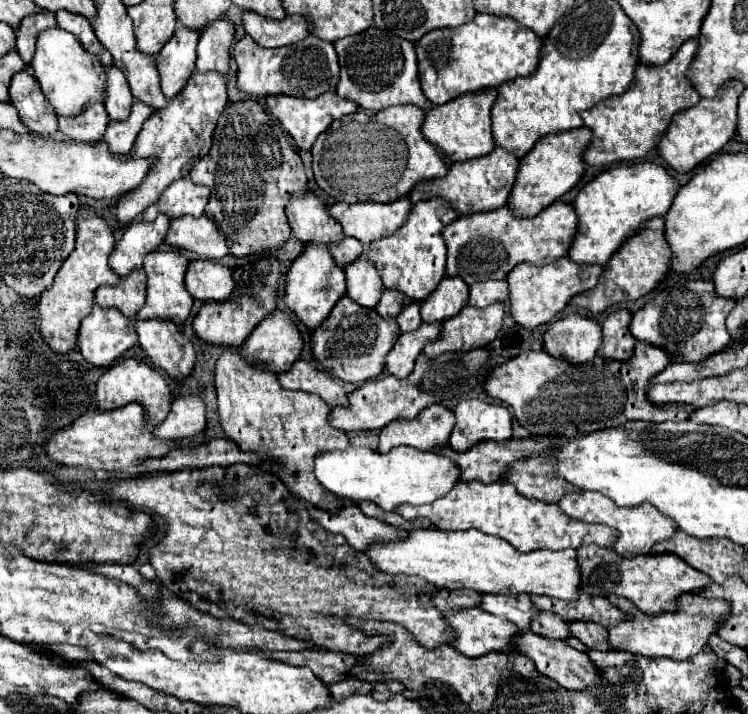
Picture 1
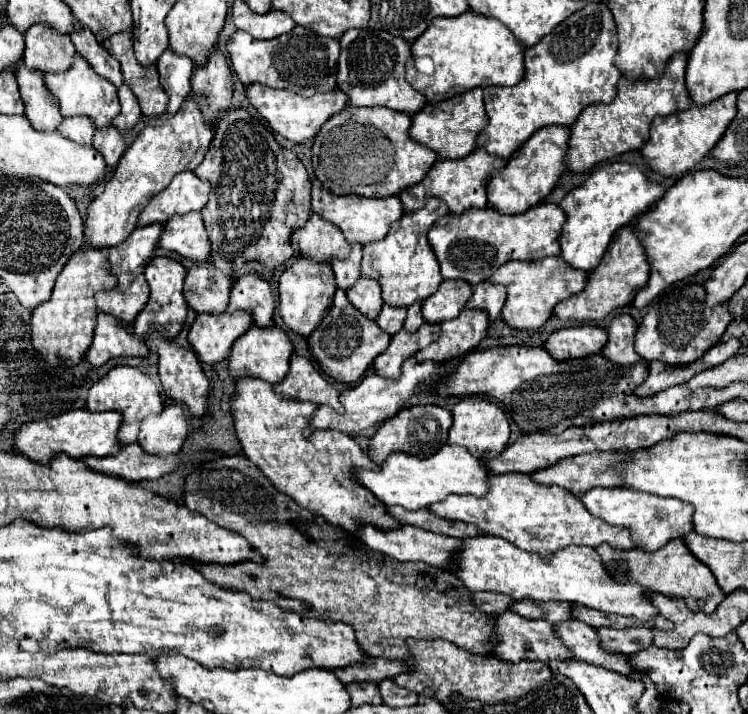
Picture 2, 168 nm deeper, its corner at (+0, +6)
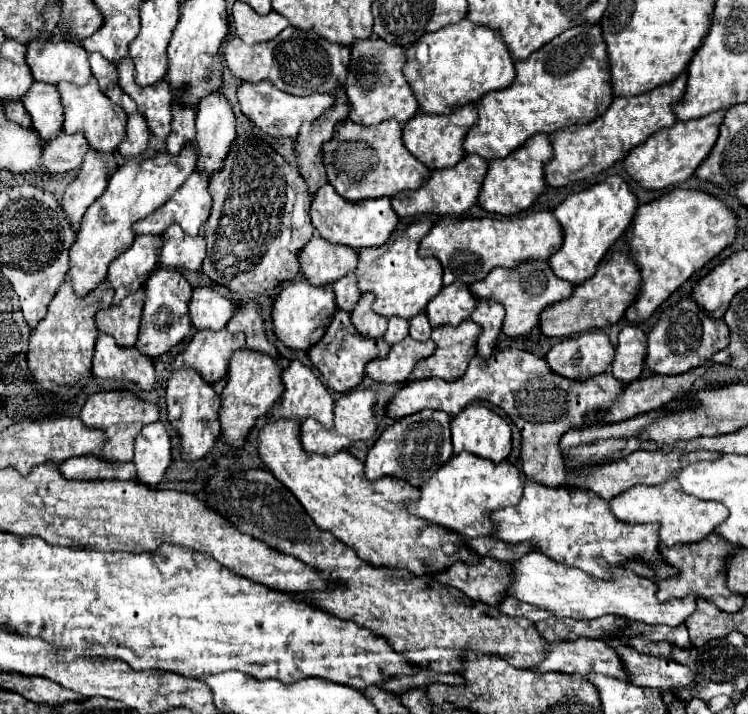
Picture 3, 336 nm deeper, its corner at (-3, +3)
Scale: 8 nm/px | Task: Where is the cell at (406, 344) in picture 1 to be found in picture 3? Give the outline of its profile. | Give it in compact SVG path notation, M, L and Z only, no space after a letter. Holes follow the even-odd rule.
M406 337L404 341L392 345L386 357L370 361L366 365L366 375L378 383L404 383L410 377L414 365L420 359L430 357L434 349L436 345L432 341L420 343L412 337Z

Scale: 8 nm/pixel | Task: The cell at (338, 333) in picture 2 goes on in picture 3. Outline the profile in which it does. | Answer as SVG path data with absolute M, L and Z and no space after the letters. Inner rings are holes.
M338 309L332 323L326 329L326 335L308 351L308 357L312 361L312 365L322 373L322 377L326 379L328 387L332 391L338 393L346 393L354 387L358 387L364 379L364 367L368 361L376 359L376 357L386 357L390 351L390 345L384 339L366 339L362 337L352 321L350 321L350 313Z

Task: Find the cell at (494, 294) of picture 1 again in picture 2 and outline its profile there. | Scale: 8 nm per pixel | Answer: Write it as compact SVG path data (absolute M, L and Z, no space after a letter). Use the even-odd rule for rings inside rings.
M485 280L485 282L479 282L473 290L475 290L475 292L473 292L473 296L467 300L465 306L485 310L485 312L489 314L489 320L493 322L493 320L501 314L501 308L505 306L505 300L507 300L507 290L505 290L505 286L493 284L493 282Z

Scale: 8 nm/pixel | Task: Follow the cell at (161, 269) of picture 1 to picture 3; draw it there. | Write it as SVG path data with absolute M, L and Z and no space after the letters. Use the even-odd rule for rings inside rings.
M158 267L152 277L144 283L144 311L142 311L142 323L140 323L140 335L136 341L136 349L144 353L146 357L154 359L164 353L168 353L176 343L186 339L190 335L192 323L188 315L188 301L192 295L190 283L176 271Z

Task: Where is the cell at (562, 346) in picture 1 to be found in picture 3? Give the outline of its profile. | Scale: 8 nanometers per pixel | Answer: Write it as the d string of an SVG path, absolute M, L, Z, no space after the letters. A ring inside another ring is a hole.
M602 331L564 339L546 355L546 363L554 373L574 381L586 381L588 377L604 373L612 361L614 347Z

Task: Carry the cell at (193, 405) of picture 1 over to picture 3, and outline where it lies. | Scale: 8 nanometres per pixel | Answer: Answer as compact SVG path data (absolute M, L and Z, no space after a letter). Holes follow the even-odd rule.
M164 423L146 425L134 441L134 467L138 483L158 485L170 465L170 435Z

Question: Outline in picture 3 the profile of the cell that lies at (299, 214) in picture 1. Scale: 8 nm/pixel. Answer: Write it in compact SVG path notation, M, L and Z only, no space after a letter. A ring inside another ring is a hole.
M314 235L308 245L298 253L304 277L320 287L338 281L358 265L358 255L352 247L334 245Z

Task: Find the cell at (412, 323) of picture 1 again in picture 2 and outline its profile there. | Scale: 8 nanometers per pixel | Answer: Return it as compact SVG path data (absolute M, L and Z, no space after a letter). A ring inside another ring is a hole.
M413 304L407 308L407 318L405 318L405 330L413 332L423 324L423 316L421 316L421 304Z

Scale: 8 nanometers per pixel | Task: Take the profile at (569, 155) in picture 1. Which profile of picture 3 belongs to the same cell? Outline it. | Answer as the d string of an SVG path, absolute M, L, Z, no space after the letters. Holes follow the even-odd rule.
M538 133L528 141L524 141L524 145L516 149L516 153L510 153L504 159L492 161L480 189L478 205L488 213L498 213L498 215L516 215L528 209L546 187L544 165L546 161L550 161L550 157L552 157L552 147L550 147L548 135Z

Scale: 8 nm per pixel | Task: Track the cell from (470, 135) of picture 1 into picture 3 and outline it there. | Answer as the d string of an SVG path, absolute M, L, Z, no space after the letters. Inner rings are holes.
M464 105L458 111L448 113L448 115L424 115L424 113L416 113L410 121L406 121L402 125L402 141L404 141L404 147L416 159L420 159L424 165L428 165L428 169L452 167L452 165L456 165L464 157L462 141L464 141L468 129L472 125L476 125L476 121L478 121L476 105Z

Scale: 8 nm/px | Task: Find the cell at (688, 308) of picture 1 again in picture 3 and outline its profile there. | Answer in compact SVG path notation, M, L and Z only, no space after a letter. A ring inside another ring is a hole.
M682 299L674 307L668 307L648 333L646 365L658 375L682 375L694 367L704 365L708 357L724 349L728 343L730 335L724 321L710 319L692 299Z

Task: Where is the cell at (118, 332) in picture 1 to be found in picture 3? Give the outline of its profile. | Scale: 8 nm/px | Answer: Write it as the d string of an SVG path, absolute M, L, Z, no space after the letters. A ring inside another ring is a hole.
M100 335L96 341L92 373L100 379L134 383L142 391L150 391L156 383L152 361L136 347L118 347L114 337L108 335Z

